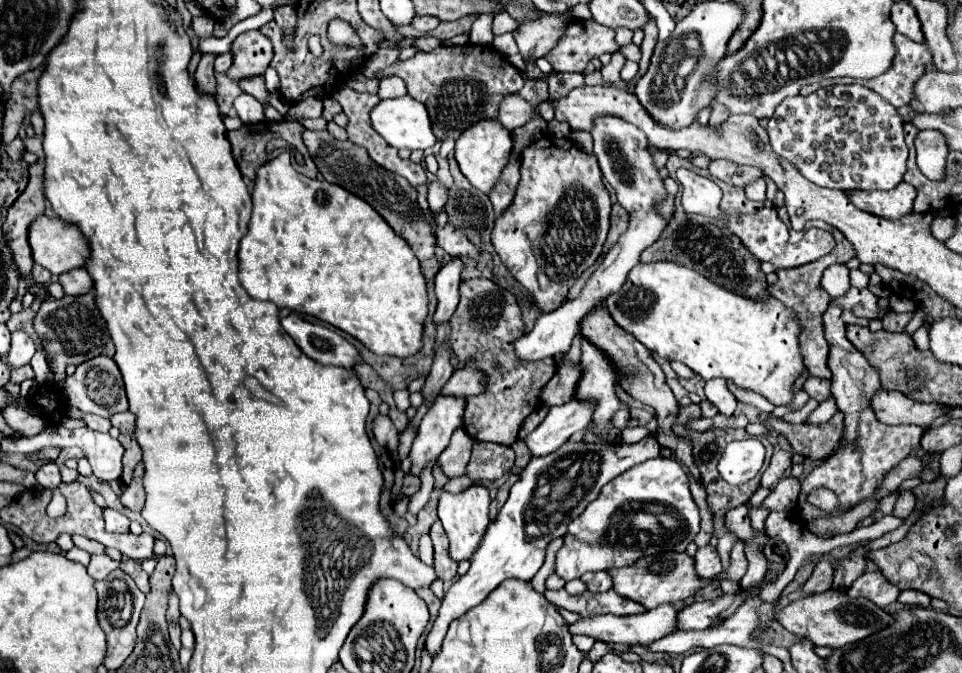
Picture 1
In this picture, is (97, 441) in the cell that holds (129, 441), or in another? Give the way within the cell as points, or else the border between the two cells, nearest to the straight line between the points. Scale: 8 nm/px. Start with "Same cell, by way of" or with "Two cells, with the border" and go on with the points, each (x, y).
Two cells, with the border (118, 439), (121, 443), (121, 446), (123, 446), (124, 448), (124, 468), (120, 478)

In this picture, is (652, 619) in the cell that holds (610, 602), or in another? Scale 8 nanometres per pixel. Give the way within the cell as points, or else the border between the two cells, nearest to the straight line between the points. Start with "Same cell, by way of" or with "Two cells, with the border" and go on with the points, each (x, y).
Two cells, with the border (580, 615), (592, 616), (601, 614), (614, 614), (615, 616), (630, 616), (643, 614), (643, 612), (646, 612), (646, 610)

